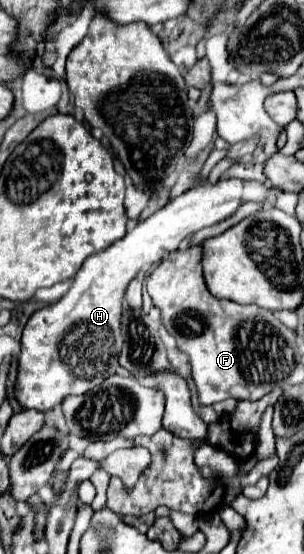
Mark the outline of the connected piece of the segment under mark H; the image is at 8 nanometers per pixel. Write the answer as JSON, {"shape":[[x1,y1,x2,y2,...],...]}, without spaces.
{"shape":[[238,178,218,180,216,184,204,182,170,200,150,218,138,222,122,240,92,254,74,276,74,284,66,296,30,316,22,334,16,400,24,408,46,412,60,404,64,396,90,392,104,378,116,374,118,354,122,348,120,312,124,290,138,270,144,264,160,262,190,234,230,218,246,202,256,202,260,206,276,204,280,192,280,188,268,190,262,182,246,182]]}

